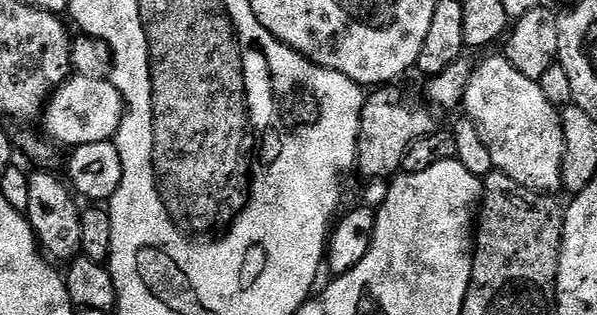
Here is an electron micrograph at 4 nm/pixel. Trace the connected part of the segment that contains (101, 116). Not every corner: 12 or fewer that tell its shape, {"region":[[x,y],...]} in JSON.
{"region":[[73,75],[41,124],[56,146],[112,140],[125,112],[111,80]]}

